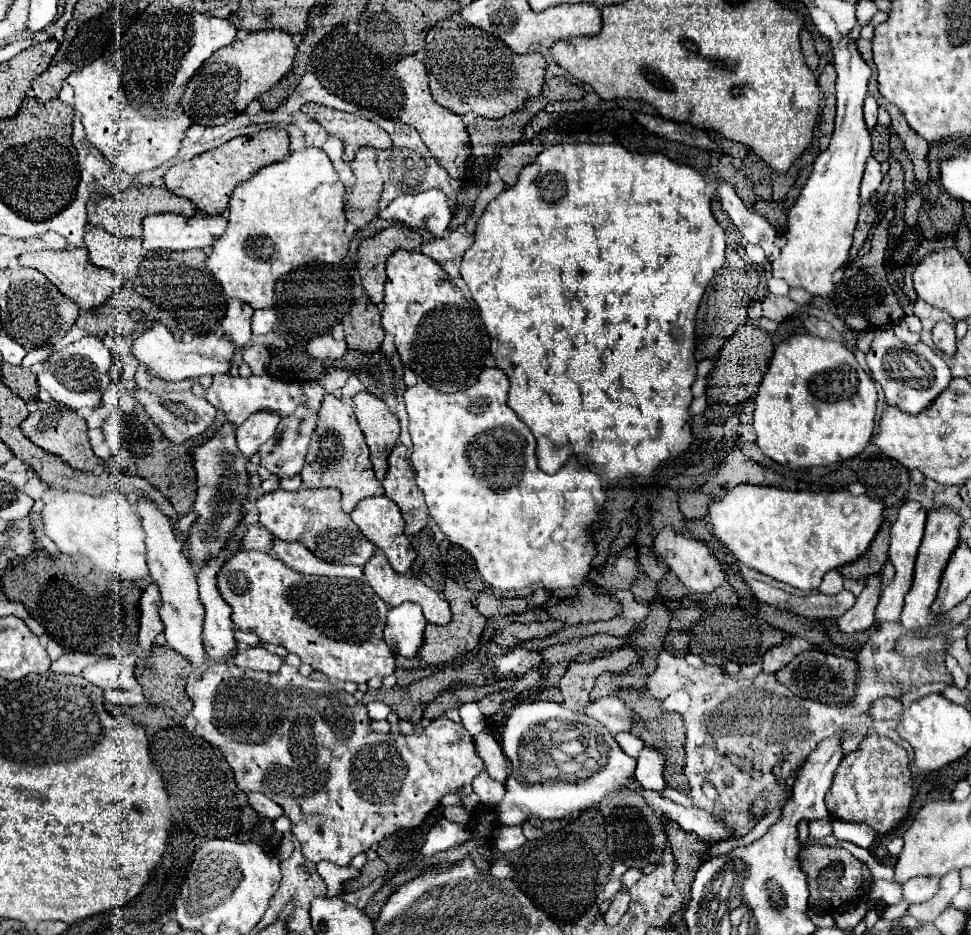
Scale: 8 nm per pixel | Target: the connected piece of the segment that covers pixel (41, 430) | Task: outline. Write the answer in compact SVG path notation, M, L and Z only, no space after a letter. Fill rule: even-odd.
M37 402L37 410L31 412L23 422L21 422L23 434L39 448L43 448L49 454L59 456L63 462L71 464L75 470L85 470L91 472L97 464L99 458L91 452L91 444L87 438L87 426L85 420L79 418L73 410L63 408L55 402Z

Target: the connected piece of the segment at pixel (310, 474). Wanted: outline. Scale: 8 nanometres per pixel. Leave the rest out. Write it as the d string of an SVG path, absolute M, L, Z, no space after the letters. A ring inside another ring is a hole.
M331 394L325 396L323 406L319 408L319 422L311 438L301 478L307 488L327 486L341 490L341 506L345 512L351 512L363 498L383 494L383 488L373 474L373 466L369 462L369 448L365 444L363 432L359 430L351 404L341 402Z

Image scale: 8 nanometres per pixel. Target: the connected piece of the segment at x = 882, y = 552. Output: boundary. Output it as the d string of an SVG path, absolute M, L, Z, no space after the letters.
M885 518L877 536L873 538L871 546L859 560L853 560L851 564L845 564L841 568L841 574L845 578L865 578L869 574L879 572L887 562L887 548L889 548L889 520Z

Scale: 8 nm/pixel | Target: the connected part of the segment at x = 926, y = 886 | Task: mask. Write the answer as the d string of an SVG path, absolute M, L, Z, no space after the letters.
M911 878L907 880L901 888L903 888L903 898L909 902L909 904L917 904L917 902L923 902L923 900L929 900L935 892L937 892L937 886L939 886L939 878Z

